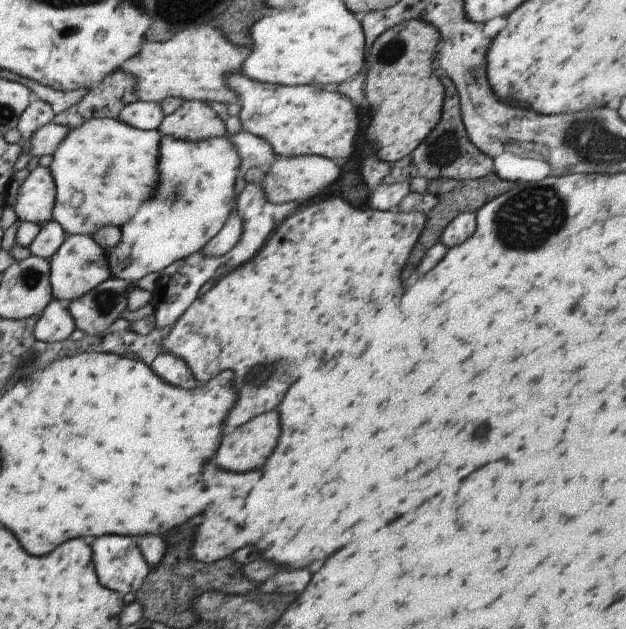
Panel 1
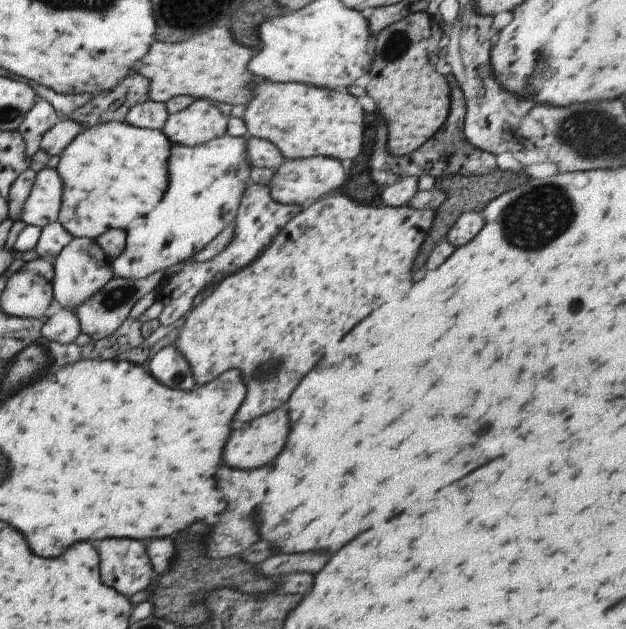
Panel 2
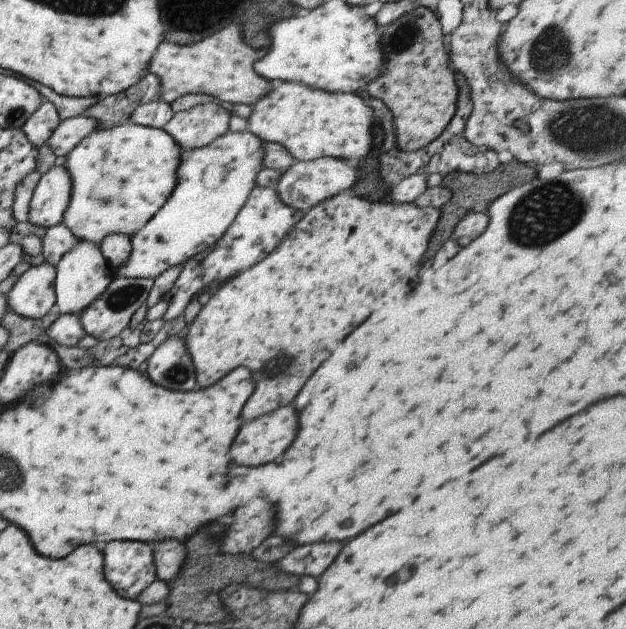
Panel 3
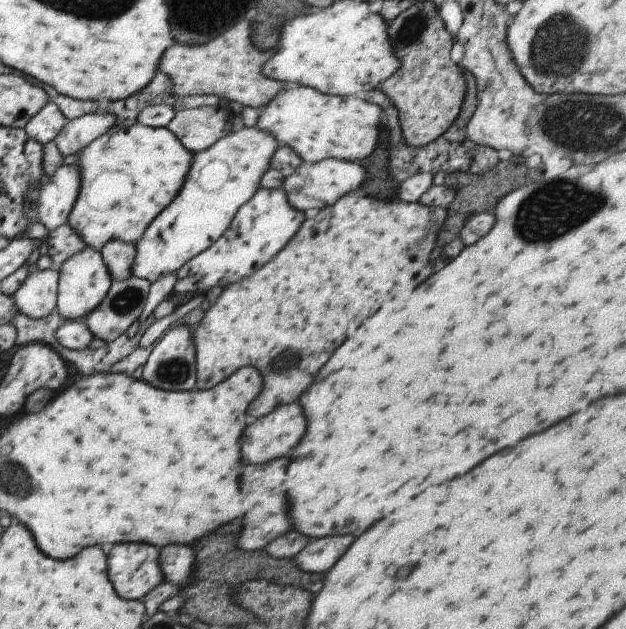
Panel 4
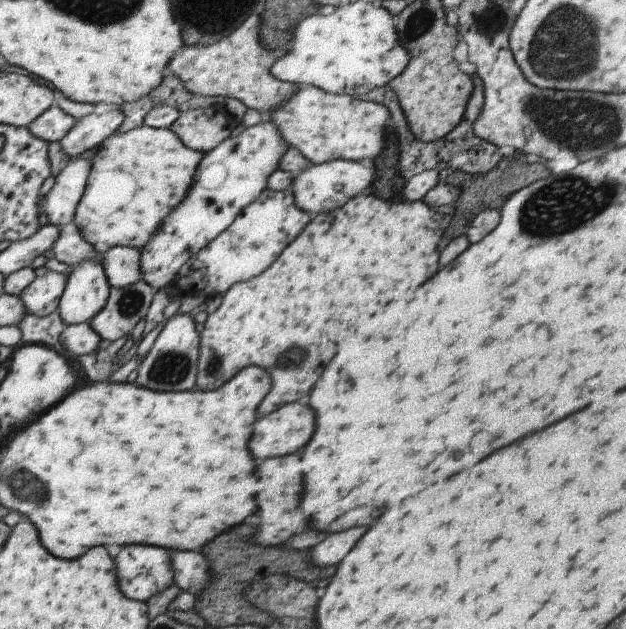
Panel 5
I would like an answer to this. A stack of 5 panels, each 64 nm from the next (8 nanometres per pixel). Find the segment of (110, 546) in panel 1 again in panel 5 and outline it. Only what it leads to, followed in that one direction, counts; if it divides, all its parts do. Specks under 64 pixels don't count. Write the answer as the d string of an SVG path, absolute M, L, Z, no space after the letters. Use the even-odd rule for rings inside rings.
M123 546L115 556L121 592L135 602L147 602L153 594L175 586L173 564L165 548Z

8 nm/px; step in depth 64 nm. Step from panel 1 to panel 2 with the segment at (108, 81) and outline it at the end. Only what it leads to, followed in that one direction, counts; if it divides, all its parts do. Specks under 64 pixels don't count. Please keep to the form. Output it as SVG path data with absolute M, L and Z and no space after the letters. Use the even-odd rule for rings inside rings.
M129 72L127 78L123 82L119 82L111 92L101 92L101 94L95 94L85 106L77 108L69 118L65 120L73 120L77 122L79 126L87 126L87 128L93 128L93 126L99 126L99 124L109 124L109 122L117 122L117 124L125 124L125 116L127 112L137 106L137 104L143 104L143 102L149 102L149 88L151 88L151 82L143 76L143 74L137 74L137 72Z

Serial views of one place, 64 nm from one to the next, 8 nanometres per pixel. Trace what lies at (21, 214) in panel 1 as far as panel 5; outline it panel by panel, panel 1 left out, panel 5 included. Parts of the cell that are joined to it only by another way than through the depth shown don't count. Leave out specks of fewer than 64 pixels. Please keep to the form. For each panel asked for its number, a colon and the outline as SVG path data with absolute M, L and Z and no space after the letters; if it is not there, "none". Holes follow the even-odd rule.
2: M43 168L35 172L31 192L21 210L21 222L25 226L37 226L37 228L57 222L61 192L63 192L63 182L59 180L53 168Z
3: M57 166L41 174L29 202L27 222L39 228L51 228L61 224L63 212L69 202L71 180L65 168Z
4: M67 164L59 166L53 176L45 178L45 182L37 186L31 212L35 212L35 218L41 226L45 226L51 232L67 224L67 214L75 204L79 184L79 168L75 164Z
5: M73 158L57 176L55 180L51 180L47 184L47 188L41 194L41 212L47 216L47 226L53 224L57 228L63 228L67 224L71 224L73 214L75 214L75 206L85 190L85 182L87 182L87 174L89 174L91 162L83 160L83 158Z

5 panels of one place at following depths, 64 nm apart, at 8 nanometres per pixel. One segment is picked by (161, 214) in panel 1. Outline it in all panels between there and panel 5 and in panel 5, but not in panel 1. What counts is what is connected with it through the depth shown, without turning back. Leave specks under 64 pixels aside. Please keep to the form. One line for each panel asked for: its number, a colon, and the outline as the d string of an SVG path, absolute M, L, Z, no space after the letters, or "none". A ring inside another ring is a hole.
2: M223 134L219 138L203 142L199 146L169 144L167 188L153 210L149 210L141 218L135 218L135 222L131 222L125 228L125 248L119 256L109 260L113 278L141 280L155 272L165 272L171 266L175 266L175 264L191 258L199 250L203 250L227 224L239 220L237 208L239 208L241 194L243 194L249 178L251 178L251 168L247 164L247 154L245 154L245 136L233 138L229 134Z
3: M245 130L237 134L227 132L201 148L179 148L175 188L163 206L147 220L147 224L129 236L129 258L115 270L115 276L131 280L155 280L167 268L191 262L195 254L203 252L211 244L217 244L233 224L251 188L255 186L255 176L263 168L263 146L263 140Z
4: M257 126L241 128L201 152L193 152L191 166L185 180L171 200L145 228L135 242L135 256L131 262L131 278L157 282L161 276L177 272L185 262L209 248L229 226L239 208L247 204L259 190L263 174L279 148L277 138Z
5: M261 120L259 124L245 128L239 136L229 136L213 150L205 152L193 172L187 196L183 196L177 208L173 208L163 218L161 226L141 246L141 280L149 284L151 290L173 284L179 268L183 268L183 264L187 264L187 260L195 256L215 236L219 236L247 204L261 196L261 192L267 188L271 174L279 170L279 162L283 160L283 154L287 150L289 144L283 142L279 128L269 120Z

